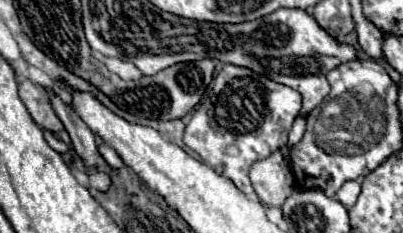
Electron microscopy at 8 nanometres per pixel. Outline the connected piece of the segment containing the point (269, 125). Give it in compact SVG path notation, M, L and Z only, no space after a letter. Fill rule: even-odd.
M224 64L214 78L210 100L198 106L184 130L184 144L200 154L216 174L230 178L244 194L252 194L248 170L256 160L270 156L274 150L286 146L288 132L300 112L302 96L266 76L254 74L248 68Z

